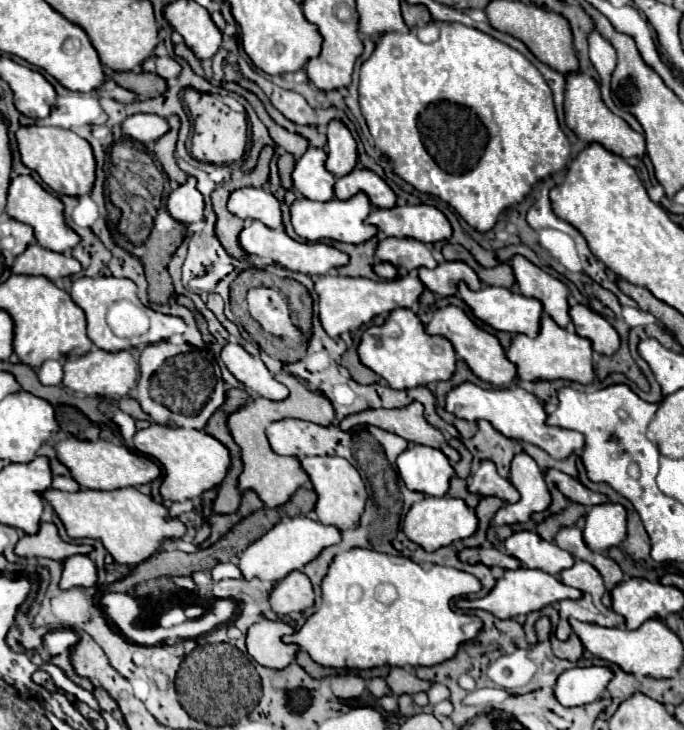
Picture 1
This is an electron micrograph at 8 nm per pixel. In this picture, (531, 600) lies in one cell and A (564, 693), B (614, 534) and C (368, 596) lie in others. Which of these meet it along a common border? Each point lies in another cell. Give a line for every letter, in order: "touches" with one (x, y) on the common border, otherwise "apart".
A: apart
B: apart
C: touches (461, 596)

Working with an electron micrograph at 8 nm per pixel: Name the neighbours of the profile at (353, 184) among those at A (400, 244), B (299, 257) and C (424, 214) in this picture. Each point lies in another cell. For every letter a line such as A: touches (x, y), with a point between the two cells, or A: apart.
A: apart
B: apart
C: touches (385, 208)

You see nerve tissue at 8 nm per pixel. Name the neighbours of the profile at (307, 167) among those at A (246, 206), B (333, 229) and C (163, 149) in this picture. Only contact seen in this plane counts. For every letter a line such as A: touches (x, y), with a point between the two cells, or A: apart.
A: apart
B: touches (317, 200)
C: apart

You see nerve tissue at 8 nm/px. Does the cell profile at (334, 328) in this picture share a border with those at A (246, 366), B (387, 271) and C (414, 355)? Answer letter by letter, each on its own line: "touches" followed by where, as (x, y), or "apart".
A: apart
B: touches (387, 279)
C: touches (399, 308)

